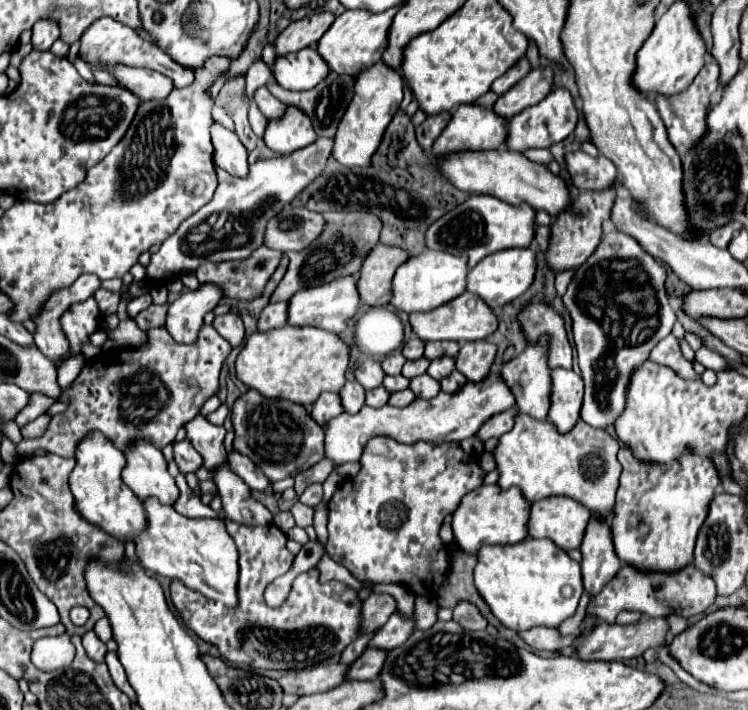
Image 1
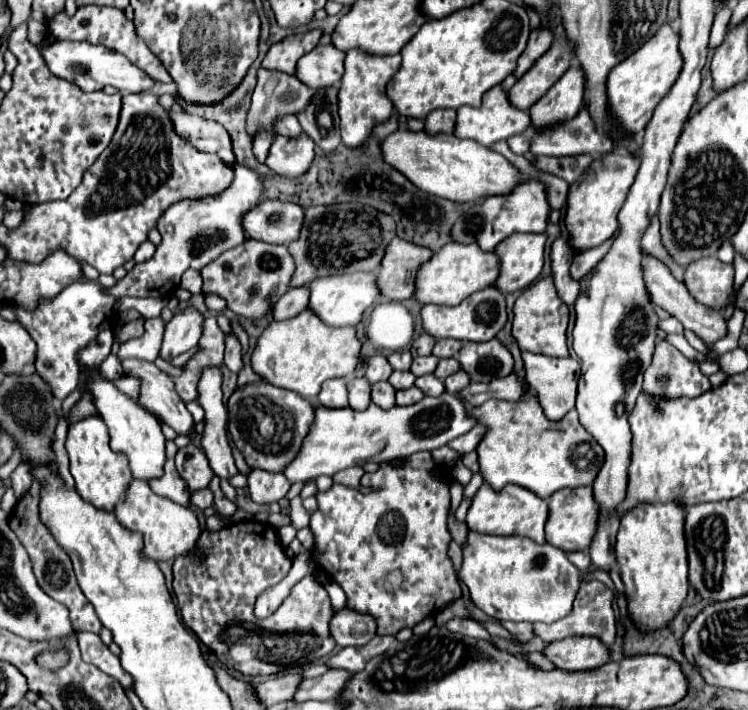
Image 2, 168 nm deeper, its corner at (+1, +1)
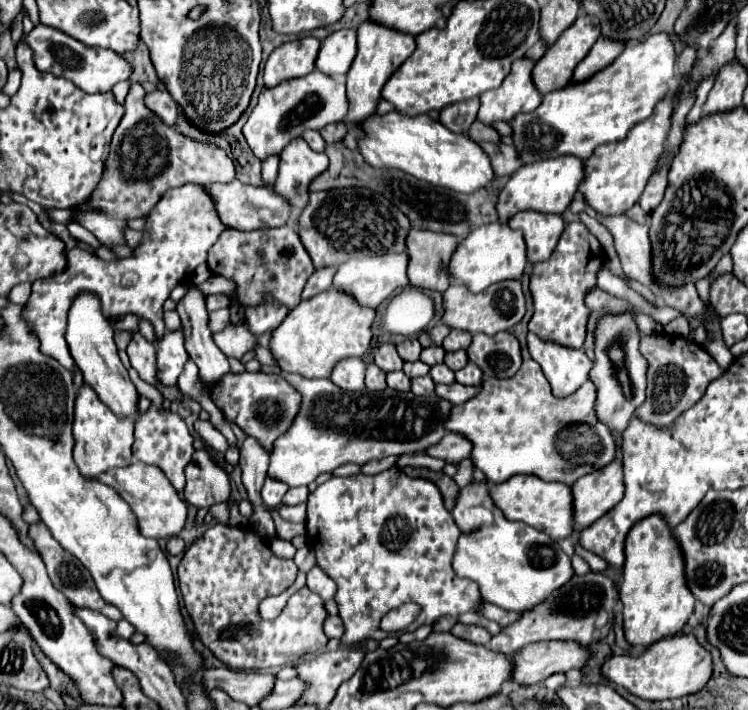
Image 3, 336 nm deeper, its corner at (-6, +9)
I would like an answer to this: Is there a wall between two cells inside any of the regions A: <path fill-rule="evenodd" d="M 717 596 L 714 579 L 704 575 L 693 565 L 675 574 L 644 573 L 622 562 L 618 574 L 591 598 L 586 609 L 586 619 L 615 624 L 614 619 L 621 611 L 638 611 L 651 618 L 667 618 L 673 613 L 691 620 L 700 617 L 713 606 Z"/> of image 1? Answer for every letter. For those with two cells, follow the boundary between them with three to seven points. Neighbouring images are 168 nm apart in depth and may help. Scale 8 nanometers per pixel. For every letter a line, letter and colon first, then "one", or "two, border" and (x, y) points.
A: one

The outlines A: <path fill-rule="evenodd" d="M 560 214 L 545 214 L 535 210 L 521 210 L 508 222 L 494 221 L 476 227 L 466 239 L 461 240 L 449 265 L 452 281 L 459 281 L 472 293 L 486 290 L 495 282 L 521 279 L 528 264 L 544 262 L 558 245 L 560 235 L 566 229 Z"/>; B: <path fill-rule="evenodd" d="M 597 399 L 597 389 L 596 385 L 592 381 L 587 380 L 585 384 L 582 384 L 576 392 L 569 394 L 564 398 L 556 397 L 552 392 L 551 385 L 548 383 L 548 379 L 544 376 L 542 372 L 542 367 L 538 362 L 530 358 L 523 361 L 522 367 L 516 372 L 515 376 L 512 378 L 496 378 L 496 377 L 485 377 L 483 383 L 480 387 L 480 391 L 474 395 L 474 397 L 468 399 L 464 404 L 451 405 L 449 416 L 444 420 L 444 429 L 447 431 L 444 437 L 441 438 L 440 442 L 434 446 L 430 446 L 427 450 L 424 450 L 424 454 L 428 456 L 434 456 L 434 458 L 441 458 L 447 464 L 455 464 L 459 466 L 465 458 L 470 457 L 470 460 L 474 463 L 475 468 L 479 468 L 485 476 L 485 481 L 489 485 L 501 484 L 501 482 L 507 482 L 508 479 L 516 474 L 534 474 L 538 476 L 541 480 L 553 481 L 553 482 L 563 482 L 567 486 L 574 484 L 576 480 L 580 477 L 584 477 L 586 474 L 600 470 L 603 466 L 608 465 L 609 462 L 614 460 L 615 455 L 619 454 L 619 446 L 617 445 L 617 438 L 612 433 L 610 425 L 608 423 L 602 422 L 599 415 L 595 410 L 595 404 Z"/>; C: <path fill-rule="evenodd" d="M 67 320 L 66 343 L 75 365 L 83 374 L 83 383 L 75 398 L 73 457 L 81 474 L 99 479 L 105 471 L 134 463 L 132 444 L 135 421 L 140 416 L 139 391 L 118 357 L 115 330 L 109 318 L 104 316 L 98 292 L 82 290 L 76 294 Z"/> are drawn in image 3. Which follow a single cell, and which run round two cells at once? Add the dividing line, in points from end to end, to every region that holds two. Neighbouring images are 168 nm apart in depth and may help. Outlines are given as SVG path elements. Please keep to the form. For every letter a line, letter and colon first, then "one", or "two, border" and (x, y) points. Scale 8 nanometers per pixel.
A: two, border (506, 223), (512, 228), (518, 229), (524, 236), (529, 263)
B: two, border (447, 433), (458, 433), (471, 444), (469, 456)
C: two, border (83, 382), (85, 381), (118, 415), (128, 416), (134, 421)

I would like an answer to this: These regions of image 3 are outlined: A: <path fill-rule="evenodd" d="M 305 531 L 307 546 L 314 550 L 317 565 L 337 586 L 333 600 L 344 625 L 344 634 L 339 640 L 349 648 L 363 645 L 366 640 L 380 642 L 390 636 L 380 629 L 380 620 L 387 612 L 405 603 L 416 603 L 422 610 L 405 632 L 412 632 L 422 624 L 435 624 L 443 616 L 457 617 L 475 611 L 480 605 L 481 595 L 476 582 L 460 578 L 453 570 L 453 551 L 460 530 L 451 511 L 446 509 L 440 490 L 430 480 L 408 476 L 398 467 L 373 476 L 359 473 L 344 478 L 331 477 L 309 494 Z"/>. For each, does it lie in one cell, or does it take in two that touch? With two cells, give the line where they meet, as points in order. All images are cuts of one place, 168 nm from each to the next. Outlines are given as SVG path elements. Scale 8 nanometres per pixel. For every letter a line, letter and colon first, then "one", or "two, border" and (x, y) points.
A: one

